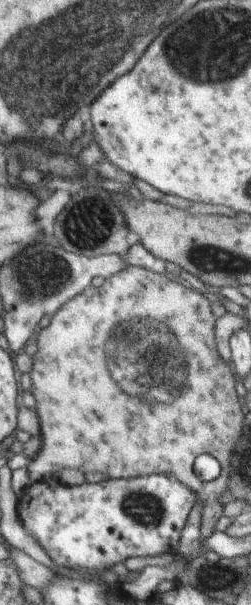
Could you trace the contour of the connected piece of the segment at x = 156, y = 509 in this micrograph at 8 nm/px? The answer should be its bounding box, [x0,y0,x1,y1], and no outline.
[18,473,198,573]

